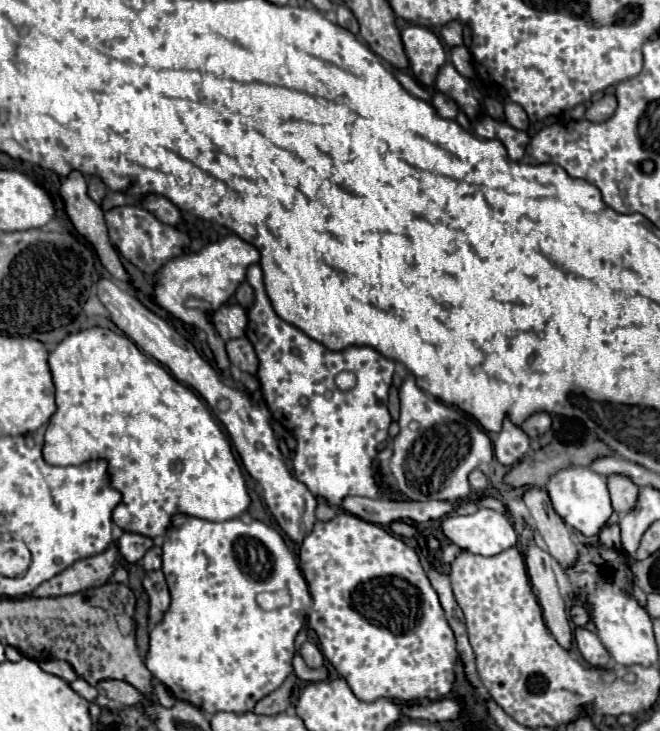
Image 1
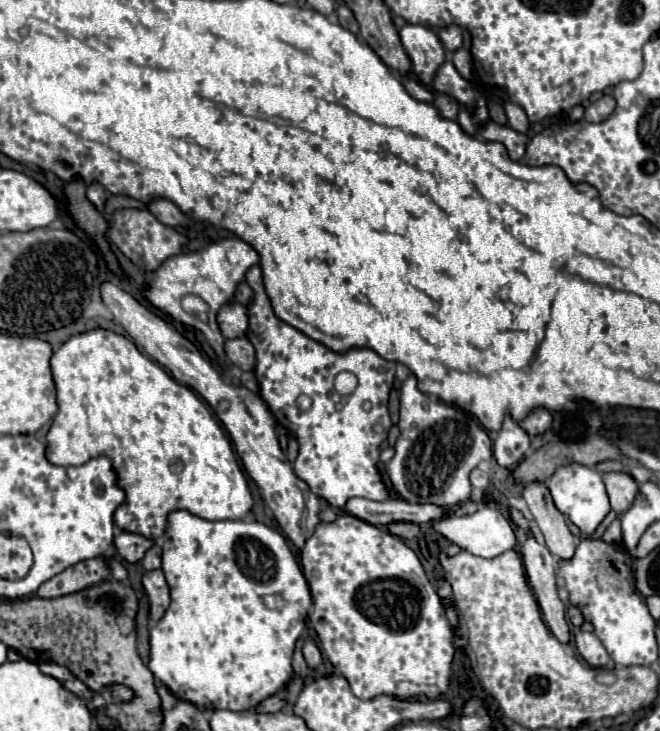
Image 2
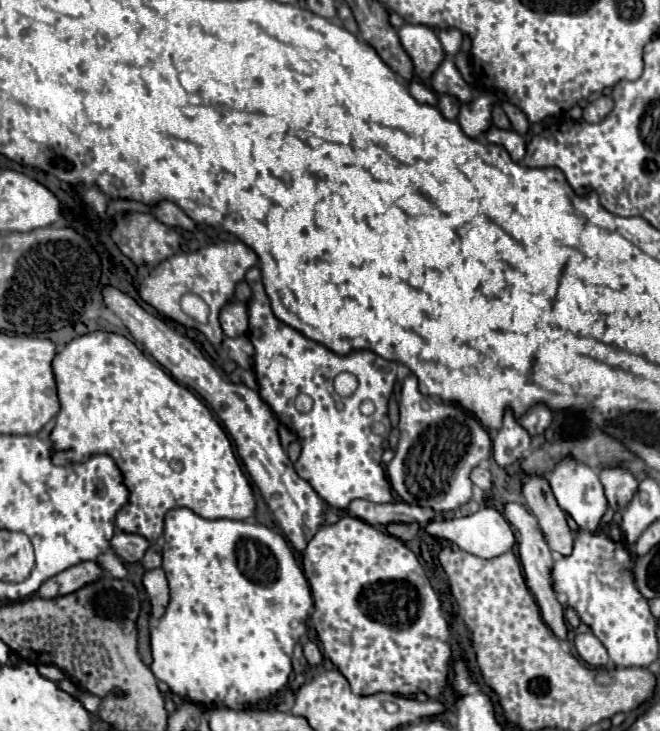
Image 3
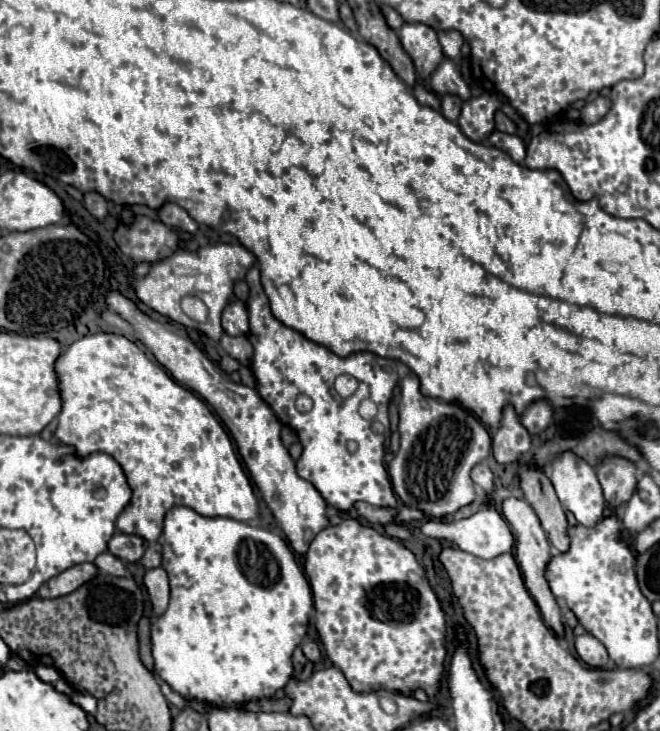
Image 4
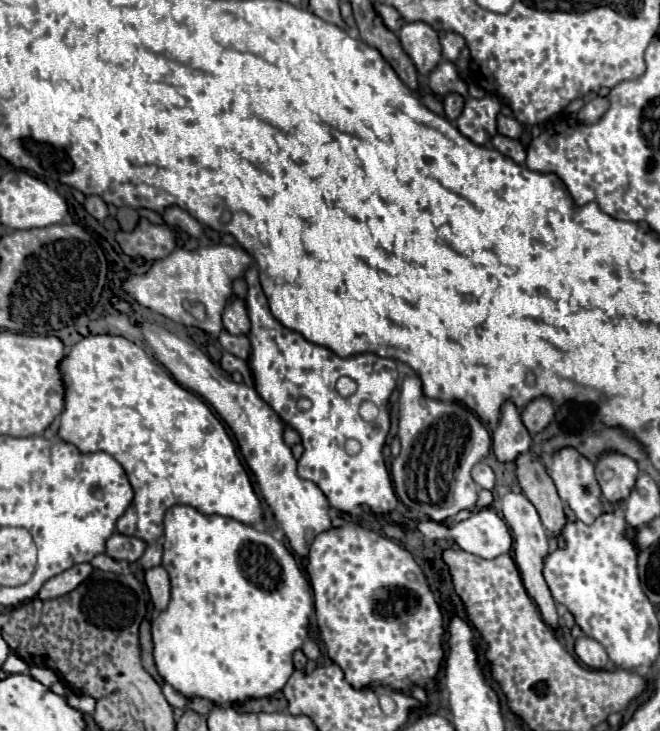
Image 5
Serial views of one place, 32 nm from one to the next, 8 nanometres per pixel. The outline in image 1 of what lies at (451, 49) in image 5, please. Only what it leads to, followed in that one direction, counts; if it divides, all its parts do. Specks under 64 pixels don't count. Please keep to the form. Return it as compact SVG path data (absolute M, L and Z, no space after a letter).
M450 22L450 24L446 24L446 26L440 30L440 36L442 36L442 40L444 40L450 48L462 46L462 24L460 24L460 22Z

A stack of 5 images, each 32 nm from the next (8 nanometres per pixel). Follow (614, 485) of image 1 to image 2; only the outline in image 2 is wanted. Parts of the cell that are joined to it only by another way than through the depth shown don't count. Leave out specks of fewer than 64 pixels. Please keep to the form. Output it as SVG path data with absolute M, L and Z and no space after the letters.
M604 472L602 480L604 480L606 492L608 492L612 510L616 514L626 512L638 492L636 480L632 480L632 476L628 476L628 472Z

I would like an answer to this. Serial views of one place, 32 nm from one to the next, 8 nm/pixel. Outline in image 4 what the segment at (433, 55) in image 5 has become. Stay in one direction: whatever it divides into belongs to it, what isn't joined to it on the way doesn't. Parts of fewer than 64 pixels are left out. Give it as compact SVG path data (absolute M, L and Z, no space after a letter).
M404 24L398 32L402 48L408 52L416 66L416 74L424 80L430 78L434 68L442 62L442 46L436 32L426 24Z

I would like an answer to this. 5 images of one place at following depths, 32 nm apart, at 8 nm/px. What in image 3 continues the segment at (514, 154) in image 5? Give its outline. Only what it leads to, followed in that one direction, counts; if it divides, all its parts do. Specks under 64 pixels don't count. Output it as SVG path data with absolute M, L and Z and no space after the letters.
M492 126L484 138L490 142L490 144L498 144L498 146L504 146L510 154L510 158L514 162L520 162L524 158L524 150L526 150L526 142L520 134L516 132L510 132L510 130L500 130L496 126Z

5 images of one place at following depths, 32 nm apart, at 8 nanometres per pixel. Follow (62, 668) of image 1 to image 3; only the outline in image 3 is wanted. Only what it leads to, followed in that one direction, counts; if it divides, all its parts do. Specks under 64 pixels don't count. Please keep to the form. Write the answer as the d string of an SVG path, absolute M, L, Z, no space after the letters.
M38 666L38 672L40 672L46 680L52 680L52 682L58 682L58 680L66 678L66 674L64 674L60 668L56 668L56 666Z

